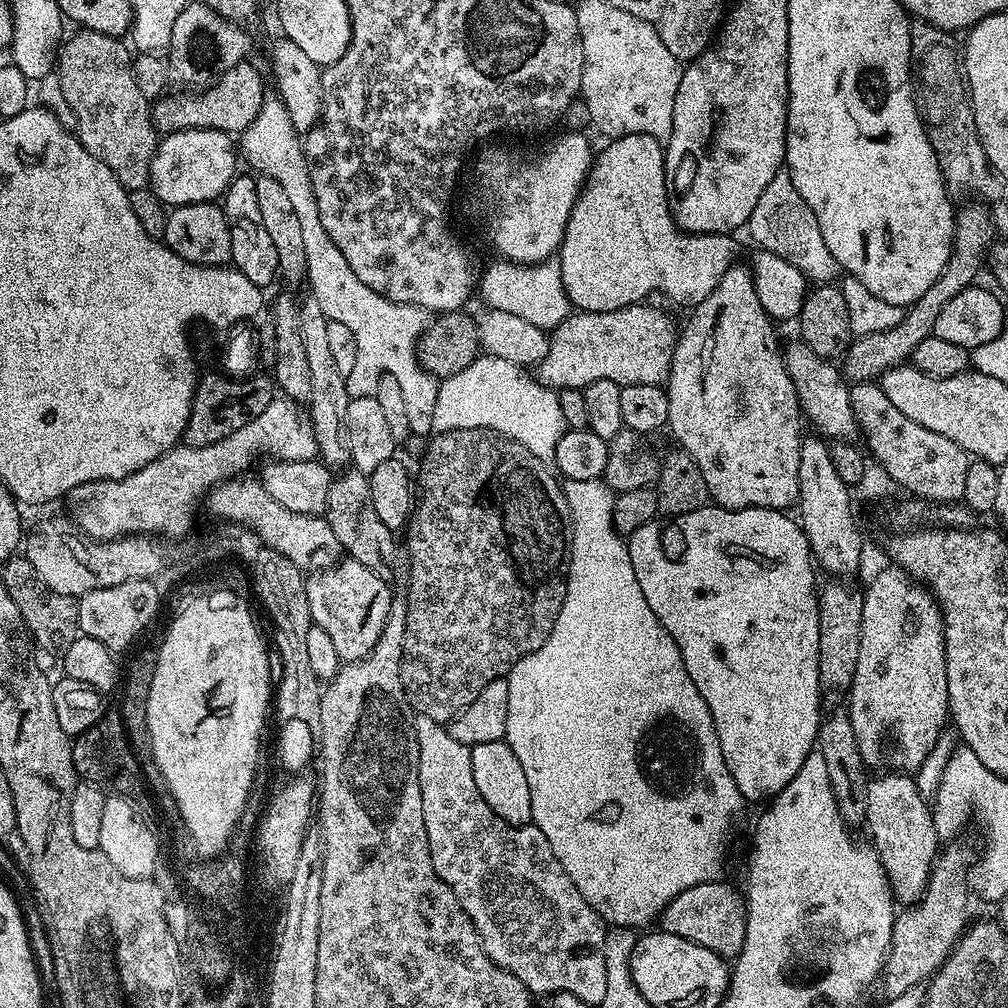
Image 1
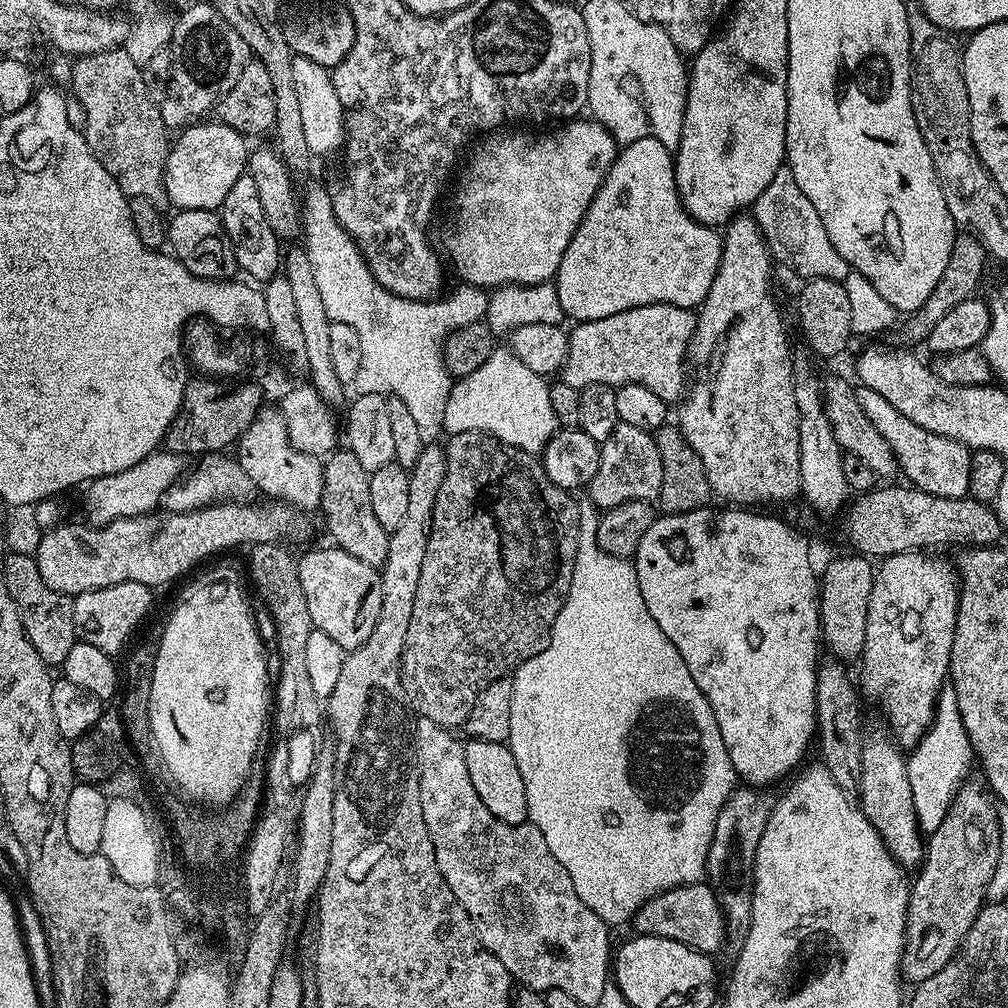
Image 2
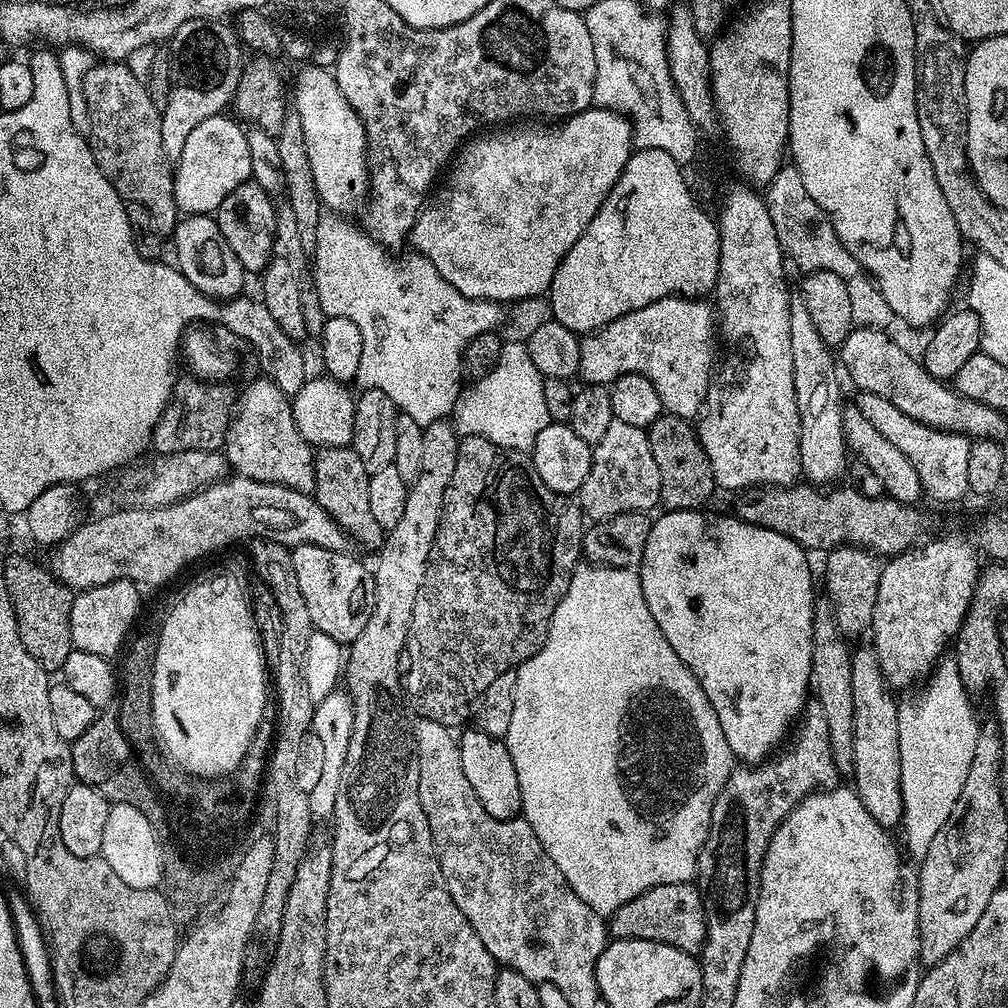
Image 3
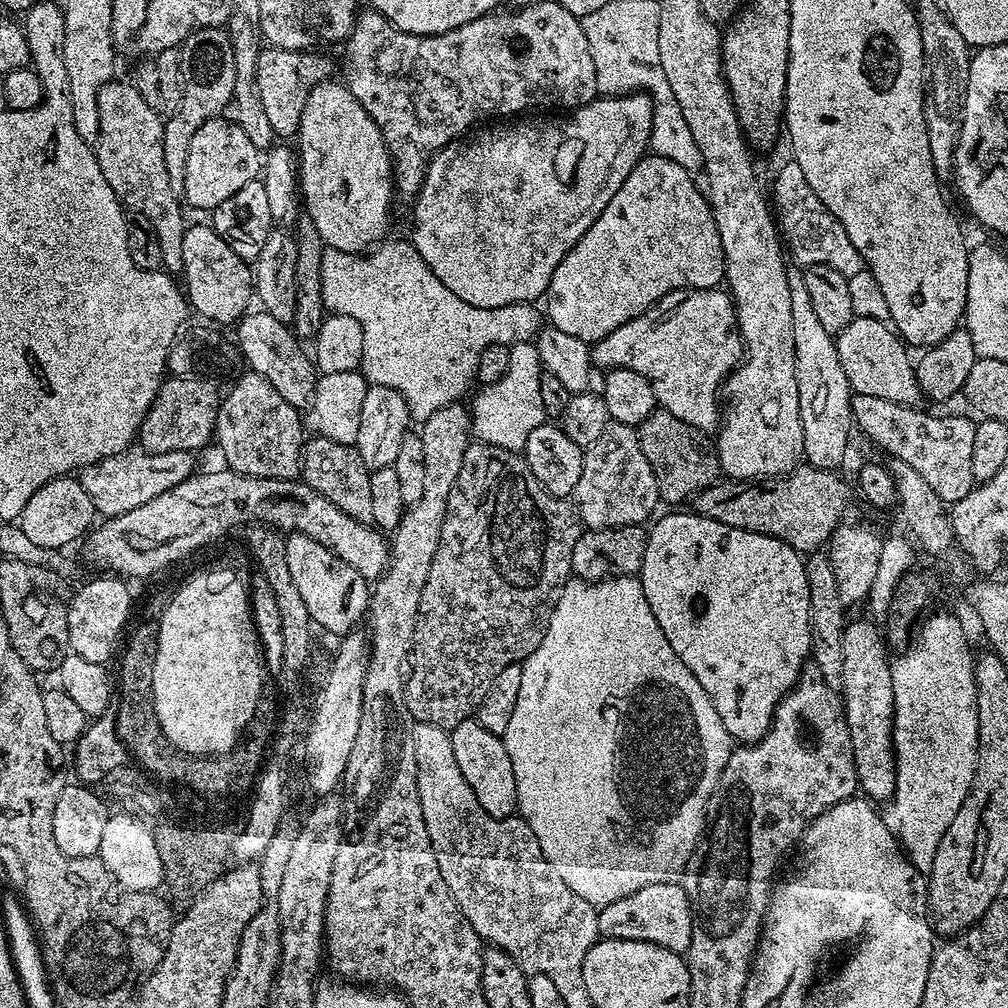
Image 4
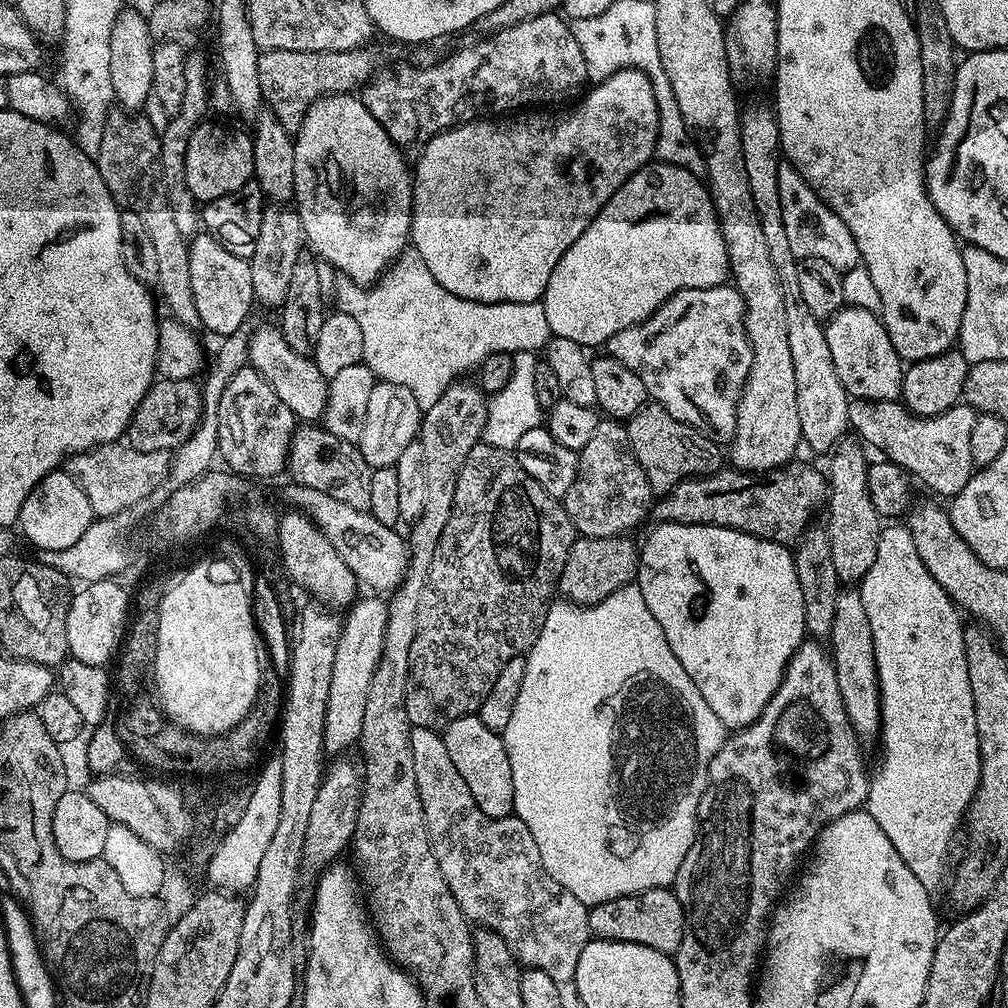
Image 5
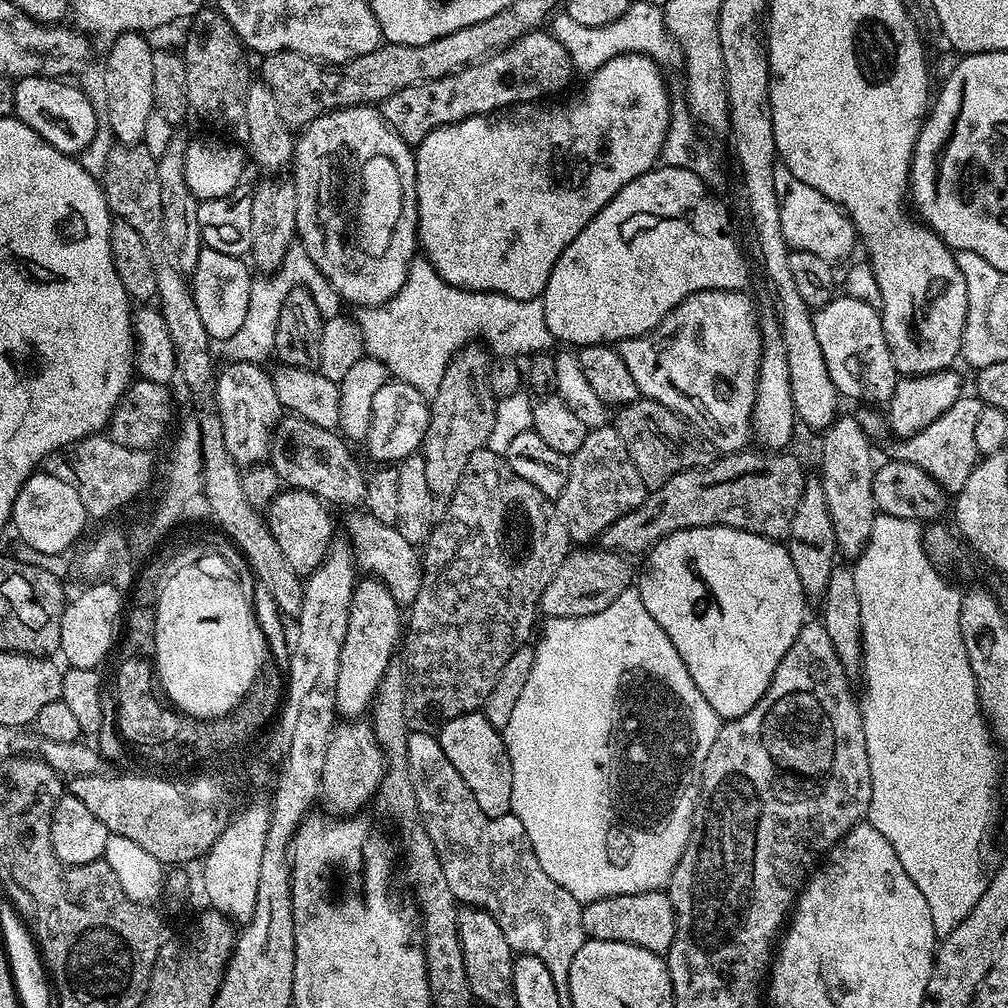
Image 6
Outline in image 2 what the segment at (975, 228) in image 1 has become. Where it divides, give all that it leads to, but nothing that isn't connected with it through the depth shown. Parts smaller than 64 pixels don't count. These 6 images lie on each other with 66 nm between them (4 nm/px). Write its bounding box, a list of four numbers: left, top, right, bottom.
[891,235,990,346]

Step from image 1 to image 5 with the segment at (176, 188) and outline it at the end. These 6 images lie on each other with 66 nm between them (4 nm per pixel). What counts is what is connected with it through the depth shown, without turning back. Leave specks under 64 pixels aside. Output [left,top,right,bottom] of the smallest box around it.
[186,122,254,202]

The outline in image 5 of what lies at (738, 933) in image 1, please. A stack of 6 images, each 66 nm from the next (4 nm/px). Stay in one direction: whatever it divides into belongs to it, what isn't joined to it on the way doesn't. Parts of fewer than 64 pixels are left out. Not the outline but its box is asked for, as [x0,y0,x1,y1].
[588,888,684,954]

